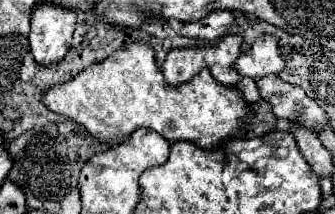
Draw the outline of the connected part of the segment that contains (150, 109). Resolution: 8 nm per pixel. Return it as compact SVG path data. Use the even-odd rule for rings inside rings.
M133 43L103 63L83 69L73 81L53 87L43 97L45 105L83 125L97 141L119 145L139 127L165 133L167 141L193 141L201 149L217 149L225 141L241 135L243 125L253 117L251 105L237 87L225 87L213 79L209 69L201 69L191 81L179 87L167 87L159 71L153 49L145 43Z

